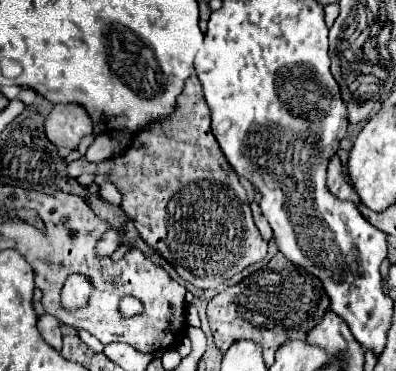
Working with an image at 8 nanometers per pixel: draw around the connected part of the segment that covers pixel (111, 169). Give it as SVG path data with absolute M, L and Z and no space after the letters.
M191 76L189 82L185 82L185 88L177 98L175 114L165 122L153 124L147 132L137 132L131 146L121 156L107 158L97 164L87 162L85 158L77 158L65 168L67 178L79 176L83 172L109 176L109 182L115 184L123 194L121 208L139 230L139 236L149 244L149 248L159 252L183 280L191 282L195 288L213 290L225 284L225 274L239 274L247 266L267 256L267 242L261 238L253 222L245 188L241 186L237 172L229 166L215 136L211 134L211 112L203 98L197 76Z

